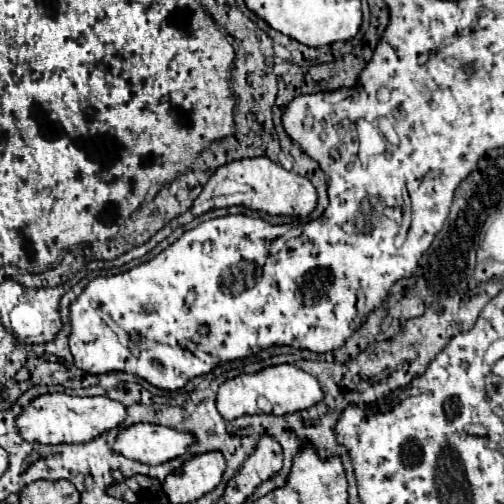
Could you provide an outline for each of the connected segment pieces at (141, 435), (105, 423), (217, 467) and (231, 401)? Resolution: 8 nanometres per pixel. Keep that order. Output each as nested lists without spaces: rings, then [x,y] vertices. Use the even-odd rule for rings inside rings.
[[[138,423],[118,433],[112,449],[140,463],[160,465],[168,459],[182,455],[190,443],[192,443],[190,433],[178,433],[174,429],[150,423]]]
[[[46,393],[34,397],[14,419],[18,433],[28,443],[88,443],[100,433],[118,427],[126,419],[126,407],[108,397],[70,397],[66,393]]]
[[[208,451],[190,457],[182,463],[182,469],[172,471],[162,483],[164,493],[170,503],[188,503],[200,499],[204,493],[212,491],[226,469],[226,461],[220,451]]]
[[[282,363],[282,365],[264,367],[258,373],[242,373],[242,375],[236,375],[234,379],[224,381],[216,395],[216,409],[224,419],[232,421],[232,419],[248,415],[248,413],[260,413],[260,409],[256,405],[258,397],[266,397],[272,403],[274,415],[288,415],[288,413],[302,411],[302,409],[308,409],[310,405],[318,403],[322,399],[322,389],[320,389],[316,377],[308,375],[306,371],[302,371],[290,363]]]

